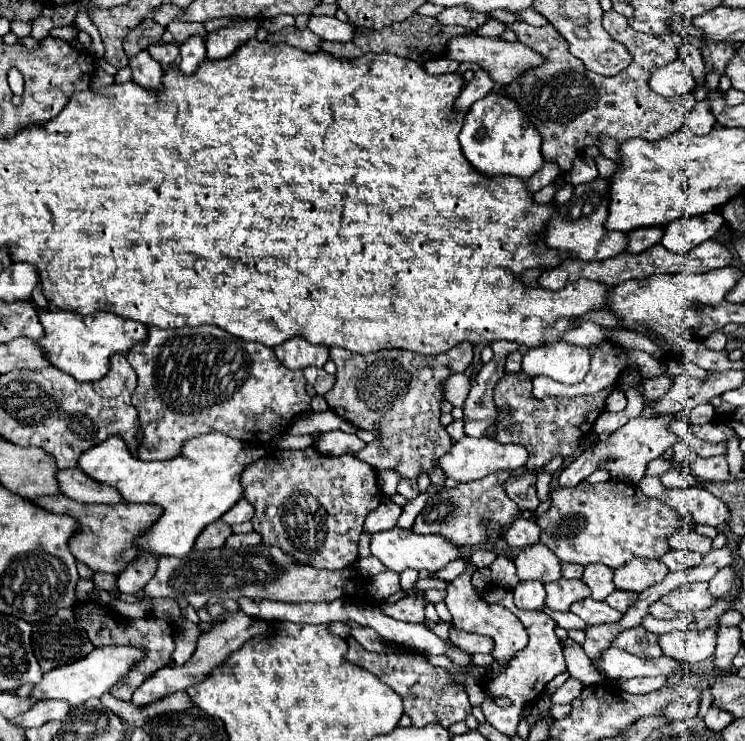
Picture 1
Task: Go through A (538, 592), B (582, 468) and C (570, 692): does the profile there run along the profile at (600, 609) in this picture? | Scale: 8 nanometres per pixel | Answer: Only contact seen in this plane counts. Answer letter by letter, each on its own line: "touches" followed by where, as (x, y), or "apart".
A: apart
B: apart
C: apart

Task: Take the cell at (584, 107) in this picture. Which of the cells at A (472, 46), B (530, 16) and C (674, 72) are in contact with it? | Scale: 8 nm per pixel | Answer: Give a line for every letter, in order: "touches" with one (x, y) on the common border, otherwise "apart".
A: touches (531, 68)
B: touches (533, 25)
C: touches (659, 92)

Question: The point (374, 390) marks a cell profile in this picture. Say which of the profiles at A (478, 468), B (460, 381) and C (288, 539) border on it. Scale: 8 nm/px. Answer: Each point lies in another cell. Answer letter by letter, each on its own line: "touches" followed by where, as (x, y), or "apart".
A: touches (444, 453)
B: touches (448, 377)
C: touches (366, 462)

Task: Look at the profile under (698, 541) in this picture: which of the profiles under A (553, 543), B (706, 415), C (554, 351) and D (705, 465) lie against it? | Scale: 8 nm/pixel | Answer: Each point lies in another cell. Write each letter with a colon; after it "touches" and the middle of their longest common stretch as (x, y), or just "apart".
A: touches (676, 533)
B: apart
C: apart
D: apart

